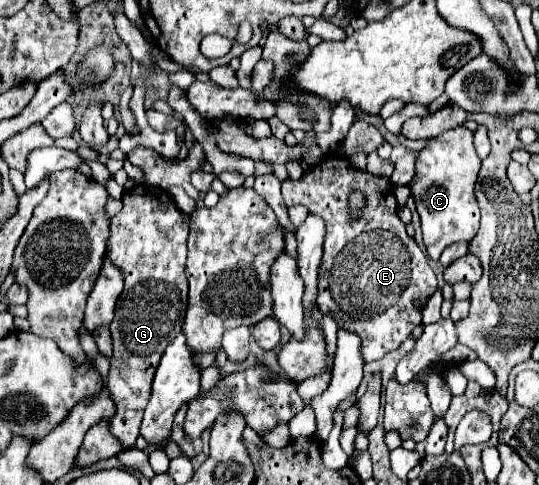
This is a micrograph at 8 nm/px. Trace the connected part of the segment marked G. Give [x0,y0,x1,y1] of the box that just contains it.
[107,183,191,449]

